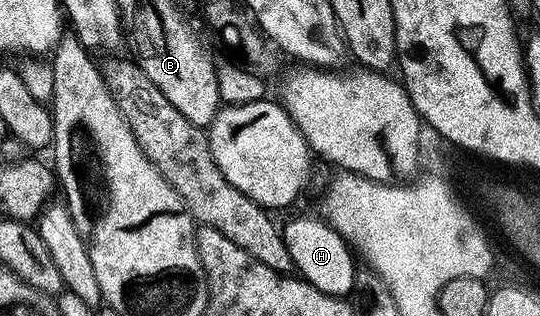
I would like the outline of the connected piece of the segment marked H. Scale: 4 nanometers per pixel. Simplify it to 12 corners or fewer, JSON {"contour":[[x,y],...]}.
{"contour":[[326,220],[282,225],[295,272],[325,294],[355,292],[352,245]]}

